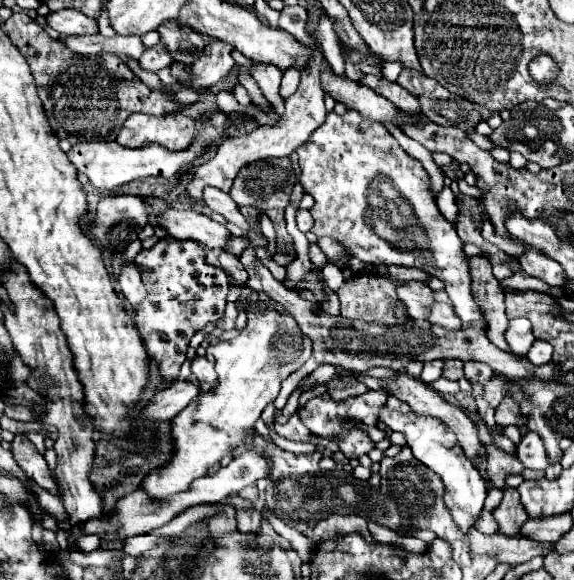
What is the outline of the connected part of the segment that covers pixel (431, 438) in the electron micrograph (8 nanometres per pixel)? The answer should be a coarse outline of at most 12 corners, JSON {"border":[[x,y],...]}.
{"border":[[381,408],[413,456],[439,474],[445,504],[469,532],[483,512],[485,480],[453,432],[431,416]]}

